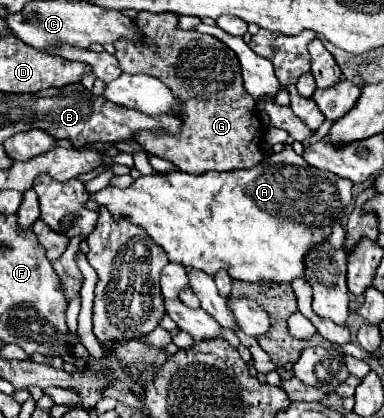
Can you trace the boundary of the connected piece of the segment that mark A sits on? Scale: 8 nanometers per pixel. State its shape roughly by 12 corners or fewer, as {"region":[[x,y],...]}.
{"region":[[292,147],[138,177],[98,205],[172,263],[280,285],[352,183]]}

